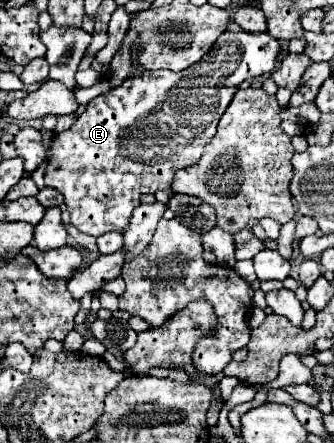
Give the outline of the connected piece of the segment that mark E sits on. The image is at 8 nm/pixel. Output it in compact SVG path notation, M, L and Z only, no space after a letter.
M223 32L215 46L193 66L183 72L157 70L143 72L129 78L119 90L109 90L93 98L87 110L77 118L73 128L55 134L49 160L45 166L45 186L63 194L65 206L71 214L71 224L91 236L107 232L125 232L131 212L141 204L141 194L165 190L169 192L171 178L179 168L187 168L199 162L203 148L215 136L215 128L233 100L243 80L269 76L277 66L279 42L271 34L247 34L247 32Z

